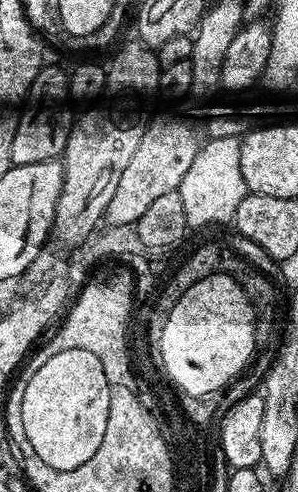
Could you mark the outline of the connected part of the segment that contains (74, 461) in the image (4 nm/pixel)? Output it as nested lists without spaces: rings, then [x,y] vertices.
[[[68,348],[68,352],[48,356],[36,376],[28,380],[22,393],[24,436],[28,436],[32,452],[36,452],[48,468],[80,468],[80,464],[100,448],[104,427],[108,424],[110,388],[100,360],[96,360],[92,352],[84,352],[84,348]]]

